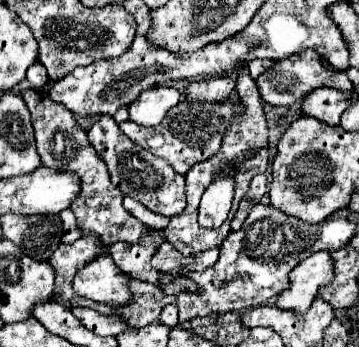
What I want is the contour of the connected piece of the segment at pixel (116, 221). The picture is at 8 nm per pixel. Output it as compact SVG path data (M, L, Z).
M26 90L22 94L22 98L32 114L36 146L38 146L38 154L42 158L42 164L52 170L72 172L72 174L80 176L82 190L80 190L78 200L72 202L70 210L76 216L76 224L78 224L78 230L82 232L82 236L98 234L100 240L108 246L116 244L116 242L128 242L128 244L140 242L144 236L150 236L156 242L156 246L162 246L166 242L164 230L148 228L146 224L142 224L138 218L134 218L122 206L124 194L110 182L106 162L94 152L94 148L90 148L88 136L82 130L82 126L76 122L76 118L70 116L70 112L66 112L66 108L62 108L62 104L54 104L46 96L46 92Z

